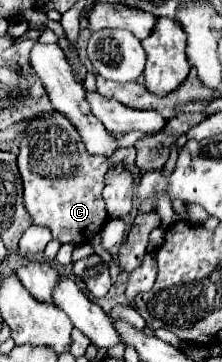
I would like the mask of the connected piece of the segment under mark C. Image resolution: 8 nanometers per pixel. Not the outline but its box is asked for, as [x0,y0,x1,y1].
[17,111,137,243]

